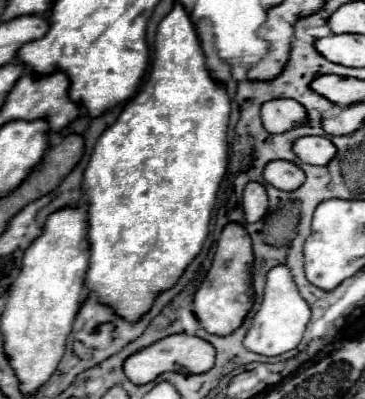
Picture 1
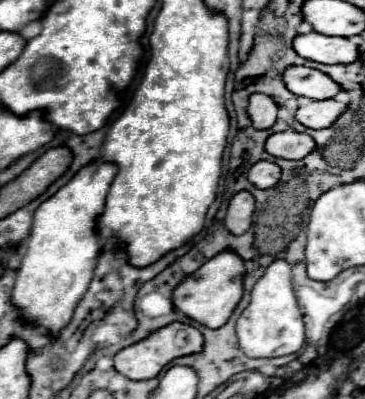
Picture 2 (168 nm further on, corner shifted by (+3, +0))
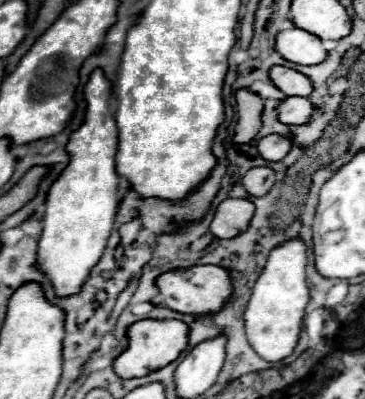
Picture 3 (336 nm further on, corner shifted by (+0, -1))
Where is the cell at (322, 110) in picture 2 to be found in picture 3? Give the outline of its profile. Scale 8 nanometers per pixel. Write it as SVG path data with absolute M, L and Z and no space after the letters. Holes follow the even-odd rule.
M285 98L279 104L279 120L289 126L303 126L309 124L317 106L309 98Z

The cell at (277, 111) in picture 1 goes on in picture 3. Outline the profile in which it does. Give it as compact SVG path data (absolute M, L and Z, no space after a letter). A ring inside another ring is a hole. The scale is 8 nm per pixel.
M247 88L237 90L237 112L239 112L239 124L235 128L233 140L239 144L251 142L257 132L261 130L261 116L263 116L263 98Z

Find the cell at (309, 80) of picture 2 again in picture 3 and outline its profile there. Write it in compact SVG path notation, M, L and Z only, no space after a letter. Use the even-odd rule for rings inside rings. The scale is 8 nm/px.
M273 66L271 68L273 84L283 90L287 96L309 96L313 92L313 82L309 76L287 68L287 66Z

